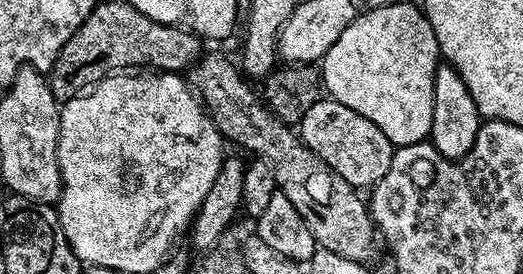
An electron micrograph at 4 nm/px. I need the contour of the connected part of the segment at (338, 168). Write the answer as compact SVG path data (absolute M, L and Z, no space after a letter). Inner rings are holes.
M332 98L316 100L311 110L303 114L299 135L314 154L327 162L332 172L339 174L339 178L347 178L347 182L351 182L351 186L358 190L368 189L383 179L395 151L395 145L387 138L387 134L383 134L383 130L379 130L379 126L375 126L375 122L371 122L371 118L355 114L351 106L343 106L343 102Z

